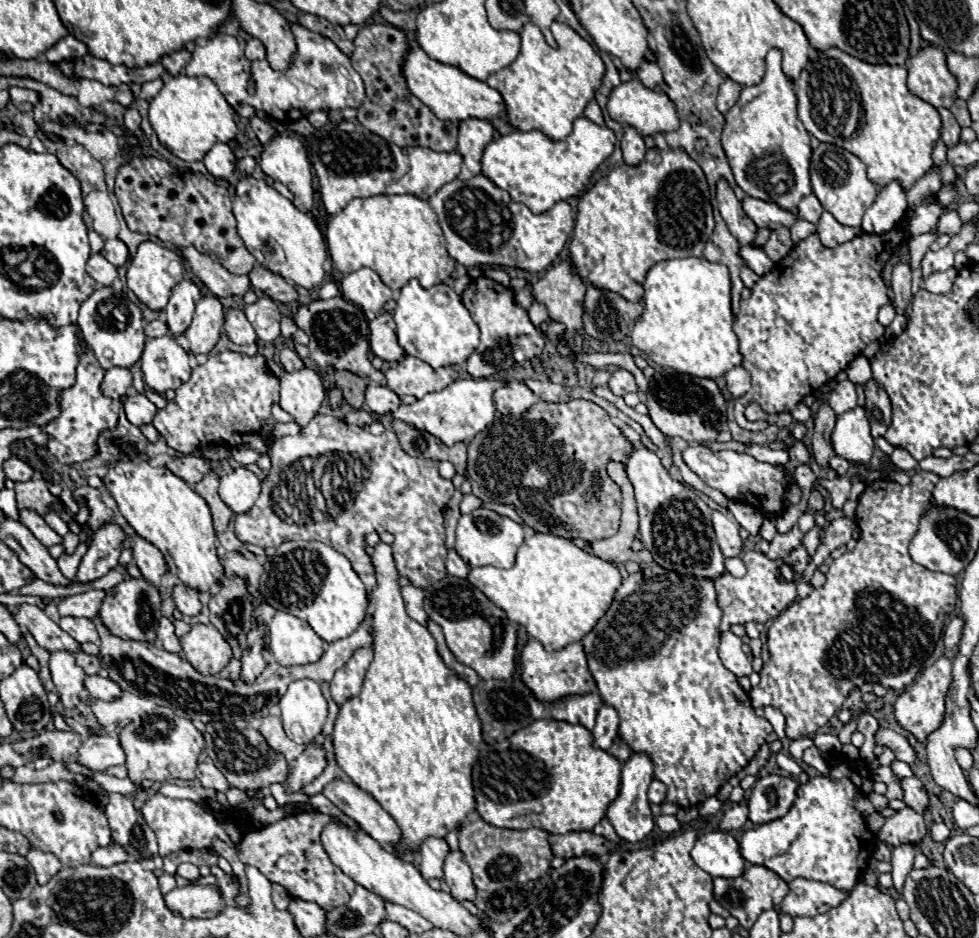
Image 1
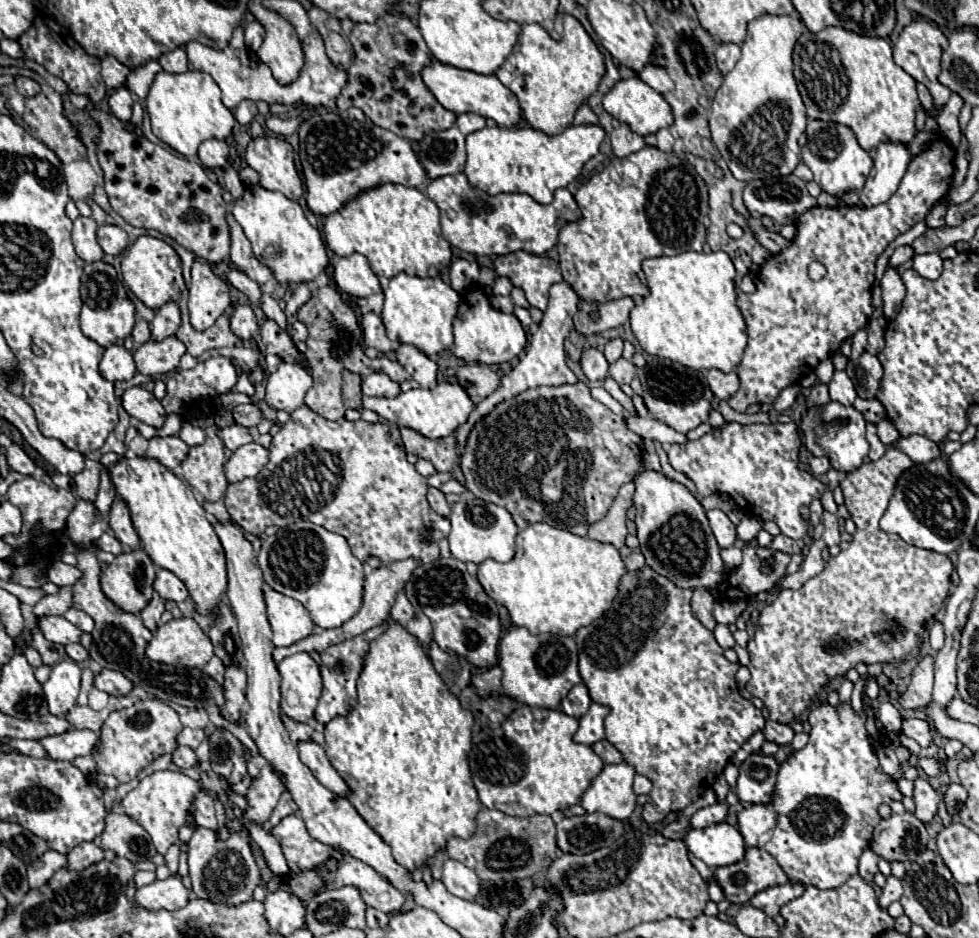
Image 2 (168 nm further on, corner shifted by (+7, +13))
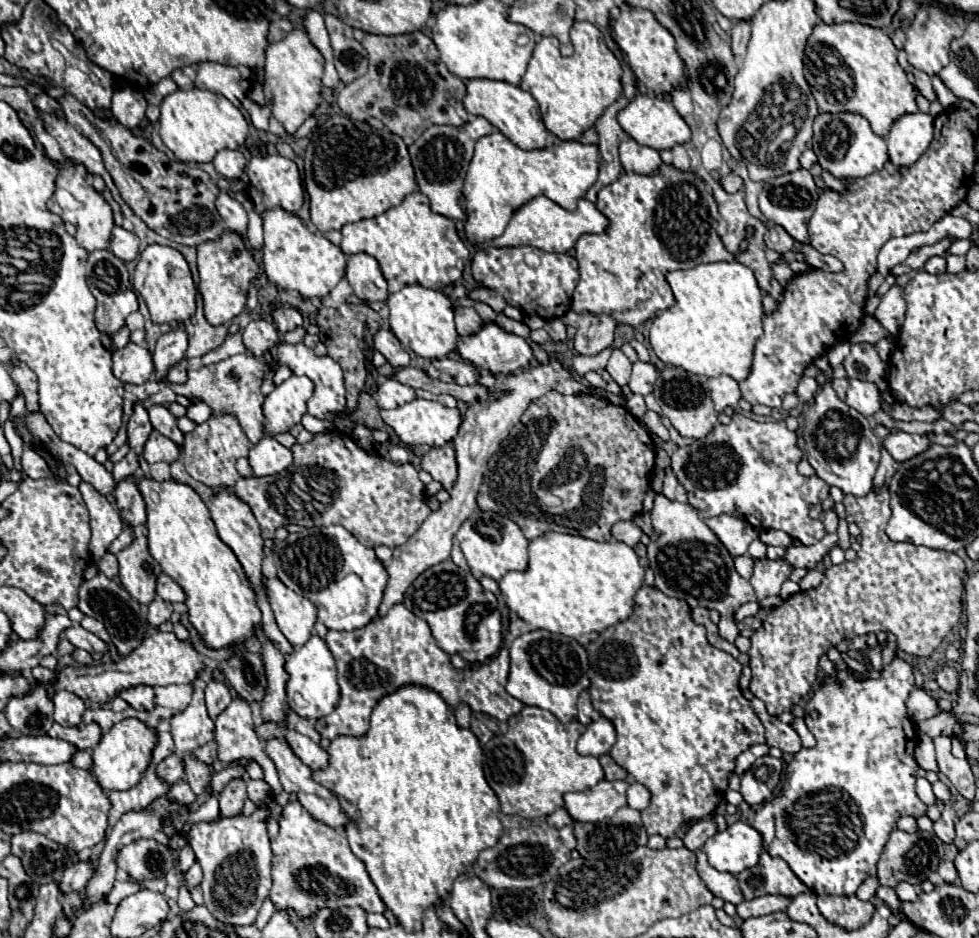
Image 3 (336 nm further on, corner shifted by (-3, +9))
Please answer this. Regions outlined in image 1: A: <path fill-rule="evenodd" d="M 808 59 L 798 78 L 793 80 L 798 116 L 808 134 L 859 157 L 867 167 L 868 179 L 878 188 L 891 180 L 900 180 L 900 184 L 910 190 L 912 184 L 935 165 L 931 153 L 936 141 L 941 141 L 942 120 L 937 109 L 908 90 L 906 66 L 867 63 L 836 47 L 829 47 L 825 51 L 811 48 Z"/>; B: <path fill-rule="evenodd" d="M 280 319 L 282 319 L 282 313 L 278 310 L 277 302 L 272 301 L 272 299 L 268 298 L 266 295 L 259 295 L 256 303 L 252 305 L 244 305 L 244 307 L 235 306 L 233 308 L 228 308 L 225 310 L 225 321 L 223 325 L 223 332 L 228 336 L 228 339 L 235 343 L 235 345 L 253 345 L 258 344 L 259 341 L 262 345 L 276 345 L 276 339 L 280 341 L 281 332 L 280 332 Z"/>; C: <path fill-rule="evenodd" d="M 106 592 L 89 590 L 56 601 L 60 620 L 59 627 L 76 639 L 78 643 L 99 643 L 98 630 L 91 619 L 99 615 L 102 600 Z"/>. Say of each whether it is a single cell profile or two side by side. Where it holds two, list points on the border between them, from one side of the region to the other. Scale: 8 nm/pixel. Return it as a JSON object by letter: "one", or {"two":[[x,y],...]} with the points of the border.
{"A":"one","B":{"two":[[244,307],[243,313],[259,340]]},"C":{"two":[[60,617],[70,615],[87,617],[90,620]]}}

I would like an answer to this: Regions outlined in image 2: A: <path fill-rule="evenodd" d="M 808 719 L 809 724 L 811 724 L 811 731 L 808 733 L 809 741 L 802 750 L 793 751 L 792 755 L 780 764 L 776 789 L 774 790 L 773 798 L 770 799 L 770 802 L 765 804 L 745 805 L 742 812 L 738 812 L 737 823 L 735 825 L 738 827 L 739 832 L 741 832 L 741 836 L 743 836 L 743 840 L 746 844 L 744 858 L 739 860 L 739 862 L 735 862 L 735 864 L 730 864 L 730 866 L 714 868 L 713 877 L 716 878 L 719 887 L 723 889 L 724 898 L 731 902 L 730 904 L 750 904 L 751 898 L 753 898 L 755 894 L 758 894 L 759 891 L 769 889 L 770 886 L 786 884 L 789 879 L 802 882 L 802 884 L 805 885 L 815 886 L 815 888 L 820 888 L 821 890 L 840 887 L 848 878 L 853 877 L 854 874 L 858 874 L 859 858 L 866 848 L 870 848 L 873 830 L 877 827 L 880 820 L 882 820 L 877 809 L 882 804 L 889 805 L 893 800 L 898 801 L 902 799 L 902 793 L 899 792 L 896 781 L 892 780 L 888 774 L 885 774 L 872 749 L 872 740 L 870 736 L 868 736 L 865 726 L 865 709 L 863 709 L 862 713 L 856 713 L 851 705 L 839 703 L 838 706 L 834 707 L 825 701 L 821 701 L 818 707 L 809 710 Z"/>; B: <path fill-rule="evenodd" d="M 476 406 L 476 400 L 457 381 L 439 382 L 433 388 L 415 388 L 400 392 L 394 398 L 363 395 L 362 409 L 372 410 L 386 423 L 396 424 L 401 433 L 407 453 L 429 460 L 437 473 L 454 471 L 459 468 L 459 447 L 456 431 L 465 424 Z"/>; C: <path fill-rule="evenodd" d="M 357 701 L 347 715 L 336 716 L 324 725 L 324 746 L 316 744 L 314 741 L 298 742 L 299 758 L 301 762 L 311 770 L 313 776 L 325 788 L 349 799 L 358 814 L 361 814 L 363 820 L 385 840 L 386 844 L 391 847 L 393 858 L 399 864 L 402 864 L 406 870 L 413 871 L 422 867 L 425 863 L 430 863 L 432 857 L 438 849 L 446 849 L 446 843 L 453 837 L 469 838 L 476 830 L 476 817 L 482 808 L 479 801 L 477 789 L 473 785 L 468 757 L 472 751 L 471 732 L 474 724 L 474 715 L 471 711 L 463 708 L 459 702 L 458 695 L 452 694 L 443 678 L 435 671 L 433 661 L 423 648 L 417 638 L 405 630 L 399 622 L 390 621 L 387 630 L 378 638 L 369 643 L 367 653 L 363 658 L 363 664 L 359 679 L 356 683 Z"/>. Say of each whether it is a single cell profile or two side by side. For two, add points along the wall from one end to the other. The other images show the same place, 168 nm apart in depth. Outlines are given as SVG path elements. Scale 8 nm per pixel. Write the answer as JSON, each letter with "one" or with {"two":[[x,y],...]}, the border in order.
{"A":{"two":[[746,847],[754,846],[764,849],[789,878]]},"B":{"two":[[399,427],[405,425],[433,439],[454,434]]},"C":{"two":[[324,746],[323,749],[328,761],[350,790],[351,793],[348,797]]}}

